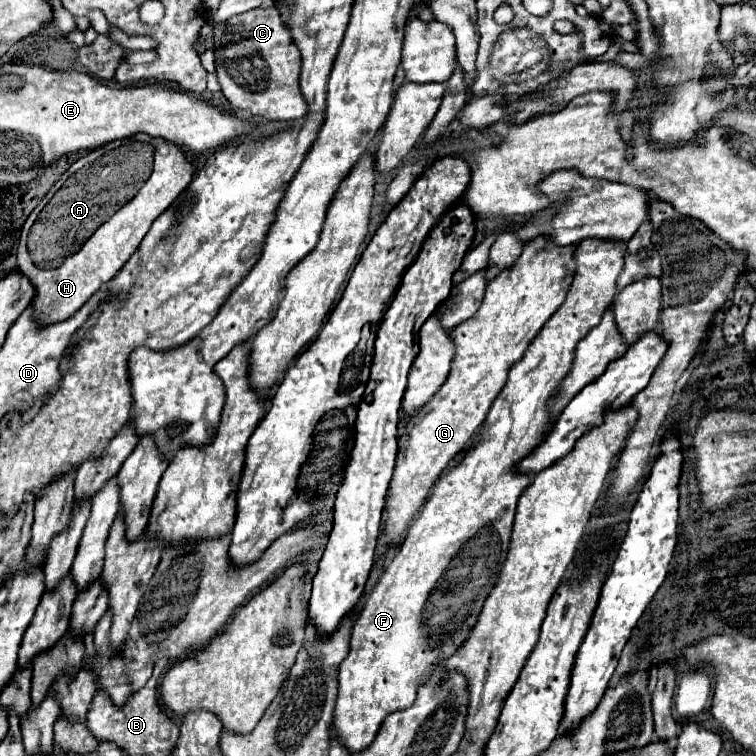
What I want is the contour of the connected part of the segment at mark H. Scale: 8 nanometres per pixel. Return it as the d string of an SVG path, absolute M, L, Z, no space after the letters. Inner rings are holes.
M155 138L155 158L151 166L151 178L139 186L139 194L135 194L127 206L119 206L119 210L115 210L115 214L111 214L111 218L107 218L107 222L103 222L103 226L99 226L99 230L95 230L95 234L91 234L91 238L87 238L87 242L83 242L83 246L79 246L79 250L71 254L67 262L63 262L63 266L55 266L55 270L39 270L39 266L31 262L31 254L17 254L19 272L25 274L37 288L33 310L41 324L53 324L69 318L103 284L107 284L139 248L153 220L173 204L173 200L191 184L193 174L197 172L195 164L185 156L185 152L163 138Z

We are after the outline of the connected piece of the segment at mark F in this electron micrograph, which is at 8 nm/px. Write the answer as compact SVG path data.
M585 238L579 244L575 252L575 282L567 292L567 302L547 320L525 350L523 358L511 366L507 384L495 398L477 440L469 446L461 460L447 468L433 484L431 494L419 516L409 526L397 556L383 570L373 590L365 596L363 610L353 626L351 652L339 666L339 694L333 724L339 740L345 742L351 752L359 752L375 740L385 716L409 708L415 702L417 688L431 676L435 666L443 666L447 662L447 658L463 644L467 632L471 632L471 626L477 620L479 610L495 586L499 570L507 558L517 500L531 484L531 476L521 474L515 468L551 432L553 420L551 414L547 414L547 402L557 394L561 380L571 370L579 340L601 322L603 312L611 306L617 294L617 276L623 270L625 248L625 242L601 238Z

